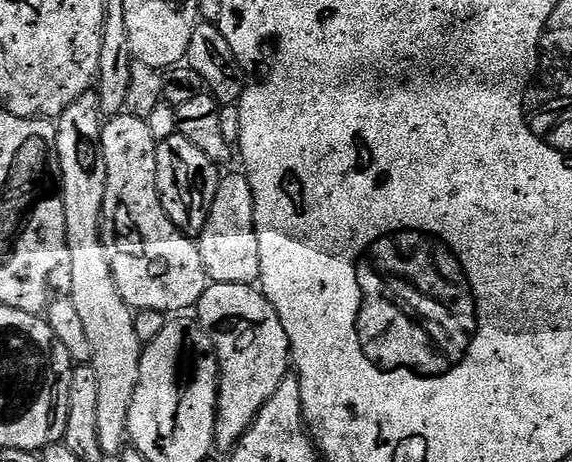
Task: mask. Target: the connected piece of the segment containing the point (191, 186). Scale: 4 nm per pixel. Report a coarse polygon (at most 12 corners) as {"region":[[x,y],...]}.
{"region":[[183,134],[158,143],[164,212],[201,234],[219,167]]}

